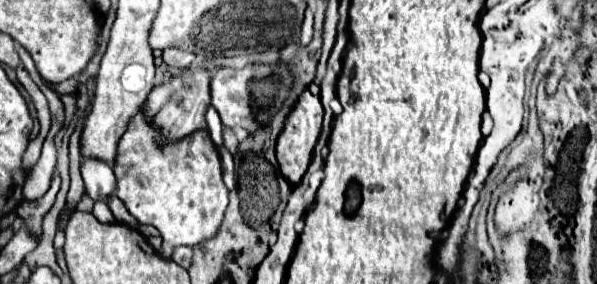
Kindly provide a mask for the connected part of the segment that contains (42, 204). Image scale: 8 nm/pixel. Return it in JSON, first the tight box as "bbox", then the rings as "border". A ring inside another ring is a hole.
{"bbox":[17,169,61,241],"border":[[[55,169],[49,191],[47,191],[41,199],[23,201],[23,203],[17,207],[17,215],[21,217],[23,227],[25,227],[37,241],[41,239],[41,221],[43,221],[43,215],[53,207],[55,195],[57,195],[59,187],[61,187],[61,177],[59,177],[59,171]]]}

